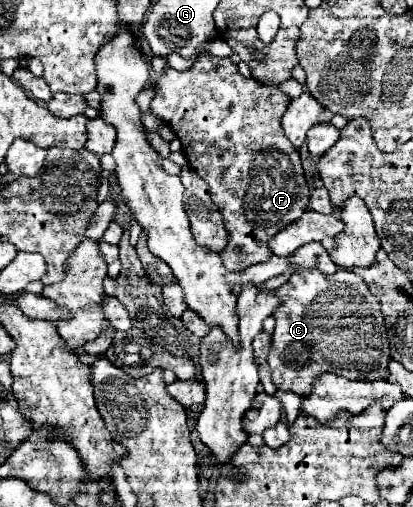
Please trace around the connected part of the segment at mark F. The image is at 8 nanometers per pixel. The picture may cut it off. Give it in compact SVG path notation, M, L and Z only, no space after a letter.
M201 53L193 67L177 71L165 67L157 79L157 95L151 101L151 113L159 115L165 123L171 121L171 129L183 145L183 153L189 167L197 171L209 185L209 193L229 229L229 243L221 251L223 265L229 271L243 271L255 263L267 261L273 253L269 251L269 239L303 215L309 207L309 185L301 167L299 151L289 143L281 131L281 117L289 105L289 95L279 87L267 87L253 77L243 77L237 65L227 57L213 57Z

